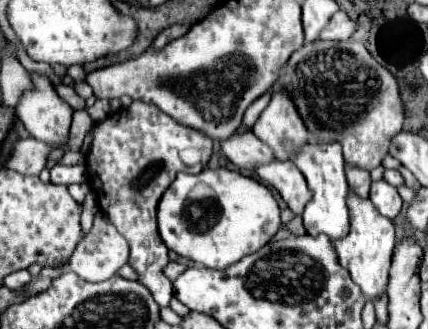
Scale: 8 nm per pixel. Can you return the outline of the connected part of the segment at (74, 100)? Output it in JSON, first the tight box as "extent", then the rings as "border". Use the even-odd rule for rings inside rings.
{"extent":[53,84,86,111],"border":[[[53,84],[53,87],[57,94],[65,100],[73,109],[74,111],[76,110],[81,110],[86,106],[85,100],[80,98],[73,90],[73,88],[70,88],[69,86],[66,85],[56,85]]]}

